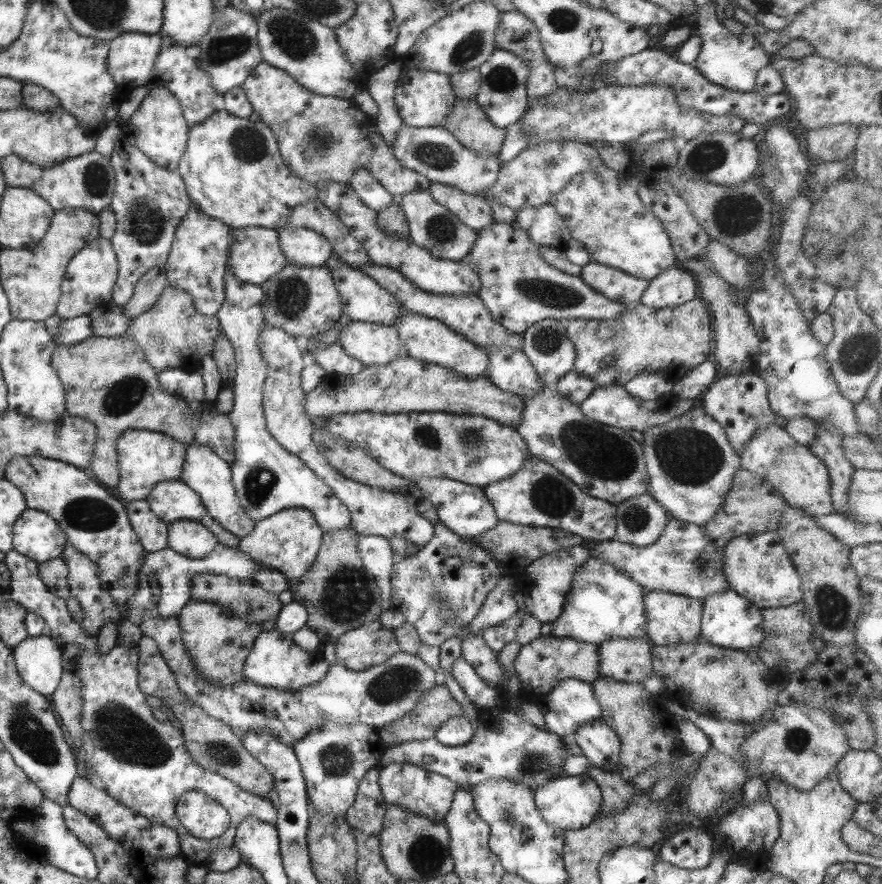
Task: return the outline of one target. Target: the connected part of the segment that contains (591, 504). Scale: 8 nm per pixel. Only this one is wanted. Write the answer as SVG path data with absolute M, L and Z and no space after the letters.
M530 454L512 476L484 487L500 521L527 527L550 527L588 540L611 540L617 531L617 505L582 492L548 462Z

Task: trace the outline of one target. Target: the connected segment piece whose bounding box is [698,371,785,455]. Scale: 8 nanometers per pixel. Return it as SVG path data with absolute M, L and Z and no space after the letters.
M755 371L737 376L721 376L702 395L698 404L704 408L708 415L718 421L730 442L730 446L740 455L746 442L752 440L756 429L766 429L777 424L784 427L785 420L777 415L771 408L768 398L768 385Z

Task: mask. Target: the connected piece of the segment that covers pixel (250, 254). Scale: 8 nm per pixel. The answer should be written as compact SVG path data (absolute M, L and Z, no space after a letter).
M260 226L230 227L230 234L232 243L229 266L234 276L237 276L242 282L248 285L261 286L287 267L288 260L281 249L278 230Z

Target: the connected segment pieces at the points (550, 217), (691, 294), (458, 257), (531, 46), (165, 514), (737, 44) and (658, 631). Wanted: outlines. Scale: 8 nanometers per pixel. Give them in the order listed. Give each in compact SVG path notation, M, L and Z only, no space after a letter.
M550 202L537 207L516 209L515 214L517 223L526 229L527 234L536 244L562 251L567 248L568 241L571 239L571 230L558 214L558 209Z
M679 265L667 268L649 281L641 304L656 309L682 306L695 299L698 284L692 274Z
M416 190L398 199L402 212L408 221L409 239L418 247L444 260L462 261L467 259L477 231L470 230L460 219L445 206L440 206L427 190Z
M516 10L500 13L500 22L494 33L494 44L497 49L507 50L519 56L525 62L527 66L525 85L529 99L537 99L558 90L561 84L559 75L555 72L554 65L550 64L543 51L538 28L527 16Z
M181 480L159 482L146 498L154 514L166 524L179 520L202 523L214 533L217 541L228 548L239 550L241 539L224 530L202 504L200 495Z
M715 4L702 6L699 9L699 17L694 25L697 27L701 38L701 49L695 60L695 67L700 74L707 78L712 84L717 84L724 88L729 88L736 92L752 92L758 71L770 64L770 54L768 54L756 41L752 35L752 30L746 29L740 36L734 35L716 17Z
M645 589L644 604L647 612L647 636L654 646L668 646L670 644L698 644L703 642L701 620L703 617L703 601L659 590Z

